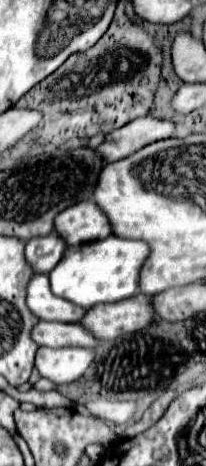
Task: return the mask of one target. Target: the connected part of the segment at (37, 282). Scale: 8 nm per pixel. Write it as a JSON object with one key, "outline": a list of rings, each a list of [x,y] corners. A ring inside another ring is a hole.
{"outline":[[[37,275],[31,279],[27,289],[27,305],[29,309],[43,321],[61,321],[61,323],[73,323],[81,321],[87,313],[87,309],[55,297],[49,289],[49,277]]]}

